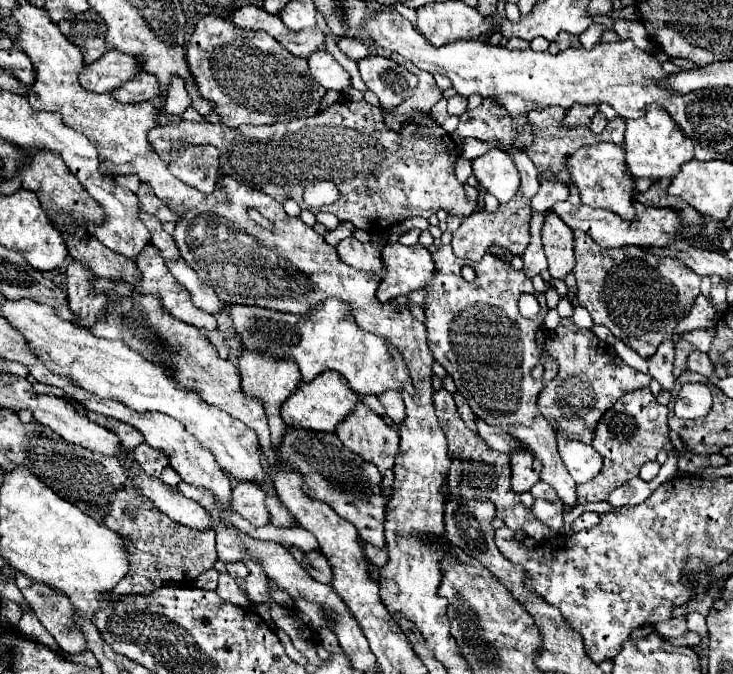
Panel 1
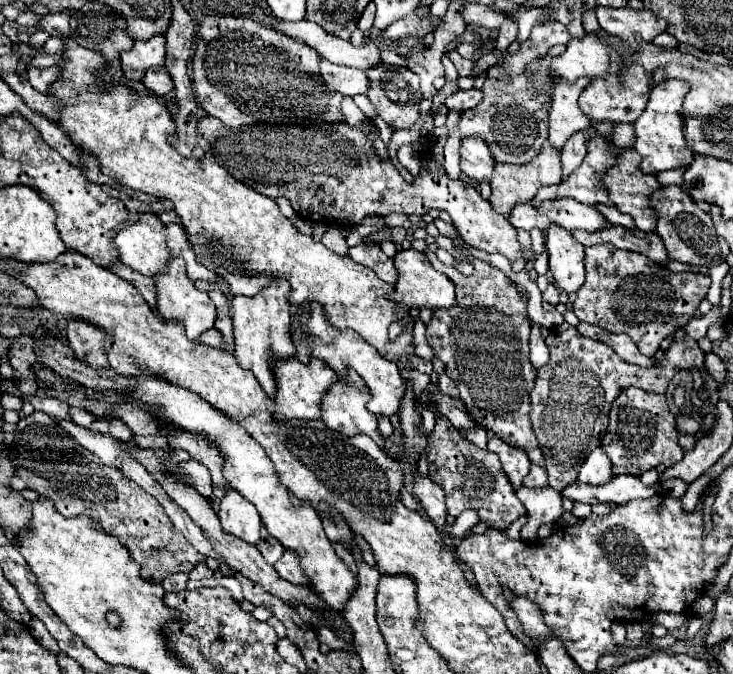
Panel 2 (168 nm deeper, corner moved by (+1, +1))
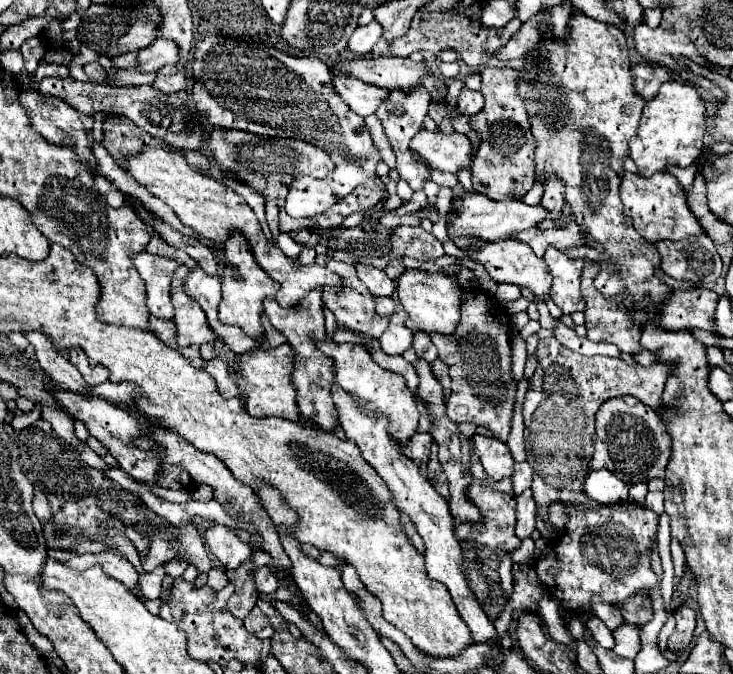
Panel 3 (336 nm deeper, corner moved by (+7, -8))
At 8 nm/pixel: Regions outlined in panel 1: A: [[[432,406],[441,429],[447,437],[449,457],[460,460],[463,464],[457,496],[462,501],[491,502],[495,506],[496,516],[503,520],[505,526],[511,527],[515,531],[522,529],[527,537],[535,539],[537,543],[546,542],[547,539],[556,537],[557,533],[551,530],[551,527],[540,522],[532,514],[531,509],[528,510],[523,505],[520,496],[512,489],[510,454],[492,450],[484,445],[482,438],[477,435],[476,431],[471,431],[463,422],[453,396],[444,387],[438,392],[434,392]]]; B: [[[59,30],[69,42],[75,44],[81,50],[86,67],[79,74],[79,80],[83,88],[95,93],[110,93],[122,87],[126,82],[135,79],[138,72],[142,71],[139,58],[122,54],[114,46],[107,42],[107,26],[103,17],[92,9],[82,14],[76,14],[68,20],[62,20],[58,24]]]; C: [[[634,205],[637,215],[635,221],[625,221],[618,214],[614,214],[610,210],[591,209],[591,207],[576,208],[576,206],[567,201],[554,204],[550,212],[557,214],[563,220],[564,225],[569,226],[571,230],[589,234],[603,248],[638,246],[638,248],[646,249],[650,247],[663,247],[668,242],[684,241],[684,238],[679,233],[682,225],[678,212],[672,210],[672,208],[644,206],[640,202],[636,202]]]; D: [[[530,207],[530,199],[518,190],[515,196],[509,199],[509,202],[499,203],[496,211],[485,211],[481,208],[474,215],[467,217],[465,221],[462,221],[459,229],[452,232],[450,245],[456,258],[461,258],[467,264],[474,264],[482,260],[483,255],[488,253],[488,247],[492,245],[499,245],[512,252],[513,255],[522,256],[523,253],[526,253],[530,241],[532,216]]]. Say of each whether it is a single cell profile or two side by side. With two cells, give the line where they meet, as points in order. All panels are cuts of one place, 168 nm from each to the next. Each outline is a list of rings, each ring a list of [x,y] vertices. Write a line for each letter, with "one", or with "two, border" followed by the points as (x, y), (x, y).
A: one
B: two, border (113, 49), (107, 50), (97, 60), (86, 65)
C: one
D: one

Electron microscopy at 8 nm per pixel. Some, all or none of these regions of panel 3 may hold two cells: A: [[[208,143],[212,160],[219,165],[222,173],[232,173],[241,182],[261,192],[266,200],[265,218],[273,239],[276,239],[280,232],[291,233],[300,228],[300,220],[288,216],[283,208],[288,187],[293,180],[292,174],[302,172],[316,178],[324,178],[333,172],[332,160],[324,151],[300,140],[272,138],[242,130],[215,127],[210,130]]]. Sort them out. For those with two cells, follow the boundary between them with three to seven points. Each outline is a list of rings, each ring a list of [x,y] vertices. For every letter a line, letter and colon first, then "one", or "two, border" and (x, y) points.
A: two, border (266, 201), (272, 200), (278, 206), (277, 227), (280, 231)

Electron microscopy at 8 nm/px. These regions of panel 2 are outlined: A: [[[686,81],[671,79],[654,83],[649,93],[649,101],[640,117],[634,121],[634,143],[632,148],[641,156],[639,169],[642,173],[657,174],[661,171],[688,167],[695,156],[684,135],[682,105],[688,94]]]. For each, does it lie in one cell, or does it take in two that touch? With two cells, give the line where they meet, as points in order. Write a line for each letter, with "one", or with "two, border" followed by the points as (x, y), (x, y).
A: one

